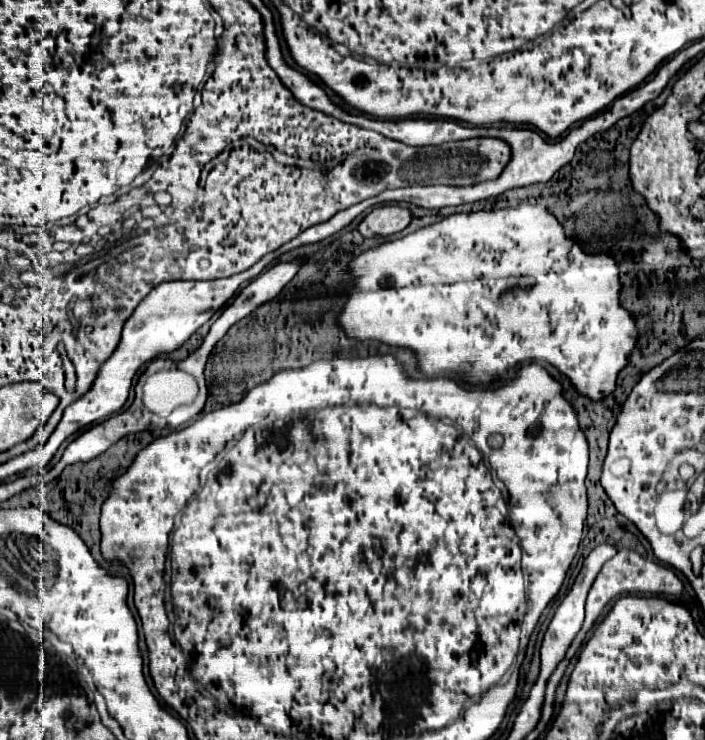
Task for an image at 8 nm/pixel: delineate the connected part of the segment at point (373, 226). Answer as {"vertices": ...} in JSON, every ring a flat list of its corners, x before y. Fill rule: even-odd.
{"vertices":[[378,206,358,226,364,238,386,238,402,232,412,222,412,210,404,206]]}

